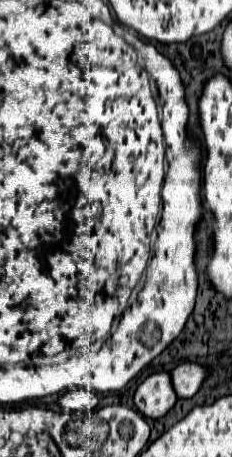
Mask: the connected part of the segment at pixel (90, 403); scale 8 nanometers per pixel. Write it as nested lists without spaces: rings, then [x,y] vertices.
[[[87,388],[69,390],[59,398],[59,406],[65,412],[79,412],[79,410],[89,412],[89,410],[95,410],[97,404],[99,404],[99,398],[93,392],[89,392]]]

